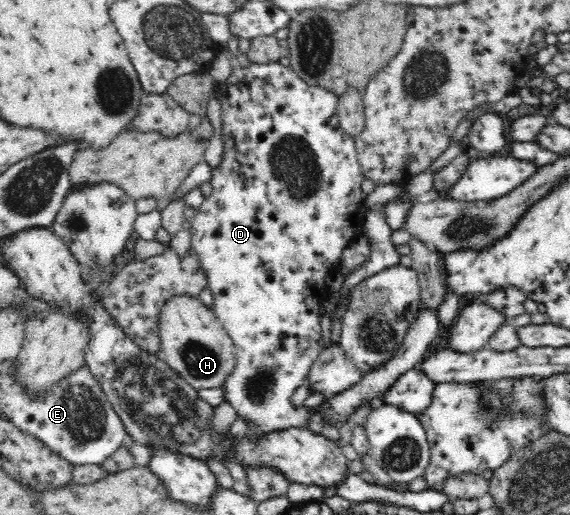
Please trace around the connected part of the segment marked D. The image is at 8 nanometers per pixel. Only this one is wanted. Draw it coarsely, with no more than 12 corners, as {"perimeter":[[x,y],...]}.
{"perimeter":[[279,61],[224,81],[189,221],[245,437],[291,403],[365,233],[338,96]]}

